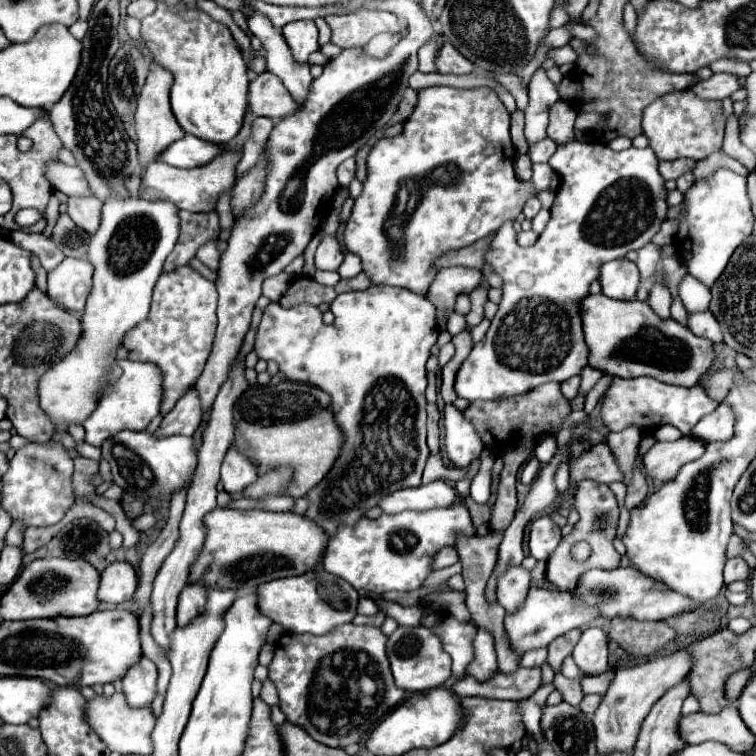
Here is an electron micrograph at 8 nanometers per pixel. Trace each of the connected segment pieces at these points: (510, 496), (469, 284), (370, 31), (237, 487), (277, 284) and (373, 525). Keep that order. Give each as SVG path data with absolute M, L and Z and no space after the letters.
M548 382L526 396L516 396L508 400L492 400L492 402L470 402L470 406L462 412L466 420L470 420L484 444L492 454L502 456L504 460L504 470L500 478L500 492L498 498L492 506L492 516L490 516L490 530L492 532L504 532L506 526L512 522L514 512L516 512L516 474L522 462L534 452L538 440L546 434L552 434L554 430L562 428L562 422L568 418L572 412L570 402L562 396L560 384Z
M442 268L430 284L428 300L436 306L438 316L454 310L458 294L470 294L482 282L482 274L472 268Z
M360 10L342 16L328 16L326 22L332 28L332 42L340 48L364 46L376 34L382 32L398 32L400 22L390 12L380 10Z
M230 446L222 462L222 484L226 492L242 492L258 478L258 468L236 446Z
M280 272L280 274L270 276L270 278L264 280L262 294L268 296L272 302L278 302L288 288L290 288L290 276L286 272Z
M480 460L470 464L470 472L466 478L456 482L458 502L448 508L432 508L428 512L398 512L398 514L382 514L376 520L362 516L354 526L340 524L336 536L328 544L328 552L324 556L324 570L346 580L356 590L372 590L372 592L410 592L418 590L424 578L432 572L430 564L436 552L444 546L454 546L458 534L472 536L472 520L466 508L466 498L470 496L470 482L478 472Z

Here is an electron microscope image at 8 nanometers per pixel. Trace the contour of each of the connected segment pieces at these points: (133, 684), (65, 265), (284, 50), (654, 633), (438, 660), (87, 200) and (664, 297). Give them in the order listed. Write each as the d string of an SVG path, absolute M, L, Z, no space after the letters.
M146 656L140 658L140 664L134 664L122 680L124 696L130 708L150 706L156 696L156 678L158 670L152 660Z
M64 258L48 272L48 296L66 310L82 312L92 288L94 266L84 258Z
M252 10L248 14L248 28L264 44L268 70L276 72L276 76L284 82L284 86L292 92L292 96L300 104L304 104L306 96L308 96L310 82L312 82L310 66L294 60L294 56L290 52L290 46L286 44L284 36L272 26L270 20L266 20L266 16L262 12Z
M614 618L608 624L608 636L632 658L646 658L662 650L676 632L666 622L640 622L634 618Z
M398 626L386 642L386 654L396 686L406 692L424 692L442 686L450 678L450 656L444 652L440 638L426 626Z
M70 196L68 198L68 216L88 234L94 234L100 226L100 208L102 202L94 196Z
M654 286L652 288L648 304L660 318L670 318L670 302L672 302L672 296L670 296L666 286Z

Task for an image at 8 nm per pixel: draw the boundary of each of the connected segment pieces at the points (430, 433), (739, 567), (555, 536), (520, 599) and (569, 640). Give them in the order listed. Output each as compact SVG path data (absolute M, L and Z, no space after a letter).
M426 404L427 412L427 445L430 452L438 452L438 420L440 420L440 412L438 412L437 404Z
M730 558L724 566L724 584L730 584L734 580L746 580L746 562L744 558Z
M540 516L532 520L530 536L528 536L530 556L534 556L536 560L546 560L556 550L560 538L562 538L560 528L548 516Z
M522 566L508 568L498 578L498 602L506 608L506 612L516 612L520 604L524 604L524 596L530 588L530 574Z
M572 630L572 632L566 632L564 636L552 640L552 644L548 644L548 658L546 658L546 662L548 662L548 666L554 672L560 672L564 660L572 654L572 648L580 640L580 634L582 634L582 630Z

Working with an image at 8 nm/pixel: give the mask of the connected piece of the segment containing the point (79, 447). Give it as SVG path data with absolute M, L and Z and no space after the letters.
M86 442L76 444L75 450L83 457L91 458L97 462L101 459L101 448L92 446Z

